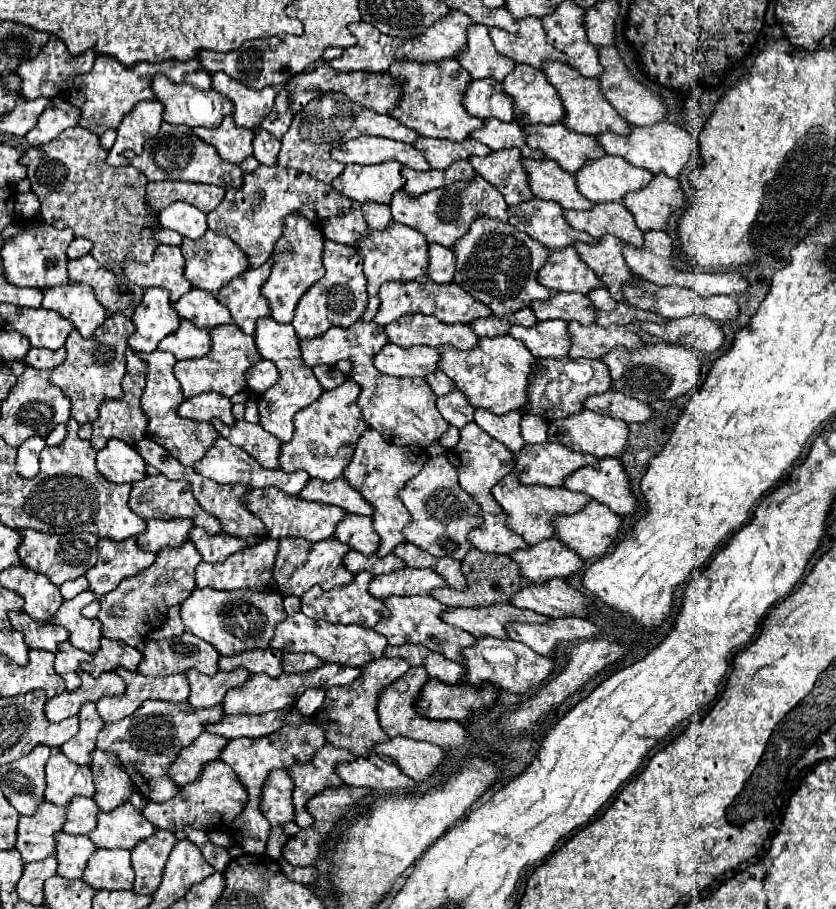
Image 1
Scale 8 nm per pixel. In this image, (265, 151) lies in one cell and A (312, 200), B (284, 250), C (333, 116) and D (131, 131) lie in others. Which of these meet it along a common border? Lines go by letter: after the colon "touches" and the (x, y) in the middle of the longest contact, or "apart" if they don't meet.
A: touches (268, 165)
B: apart
C: touches (278, 152)
D: apart

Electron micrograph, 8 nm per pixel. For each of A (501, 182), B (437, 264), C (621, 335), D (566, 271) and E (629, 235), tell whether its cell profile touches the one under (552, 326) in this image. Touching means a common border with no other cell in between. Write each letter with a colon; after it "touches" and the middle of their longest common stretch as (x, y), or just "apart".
A: apart
B: apart
C: touches (568, 338)
D: apart
E: apart

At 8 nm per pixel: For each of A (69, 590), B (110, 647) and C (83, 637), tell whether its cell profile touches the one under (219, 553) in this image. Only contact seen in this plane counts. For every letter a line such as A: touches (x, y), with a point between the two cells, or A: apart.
A: apart
B: apart
C: apart

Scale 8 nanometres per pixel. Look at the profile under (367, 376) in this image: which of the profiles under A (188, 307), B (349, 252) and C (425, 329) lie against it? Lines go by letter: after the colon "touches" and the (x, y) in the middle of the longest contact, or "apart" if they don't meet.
A: apart
B: touches (330, 328)
C: touches (385, 334)

